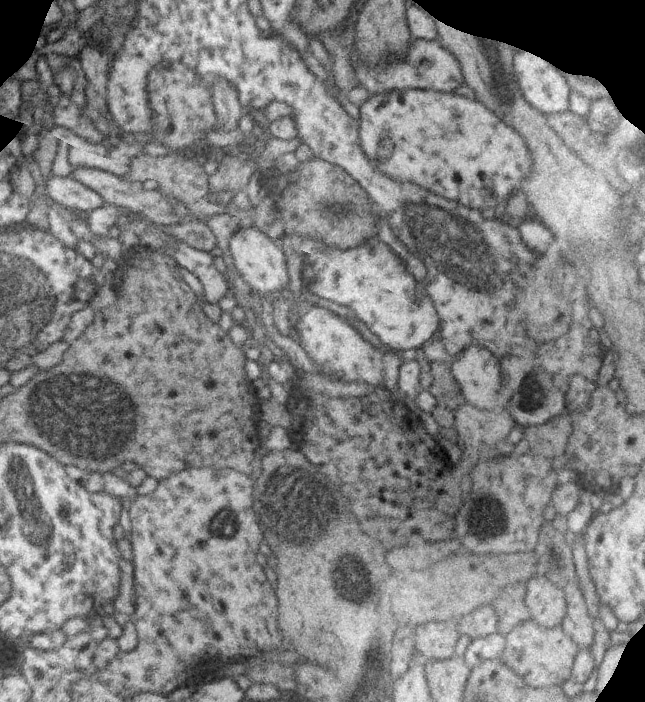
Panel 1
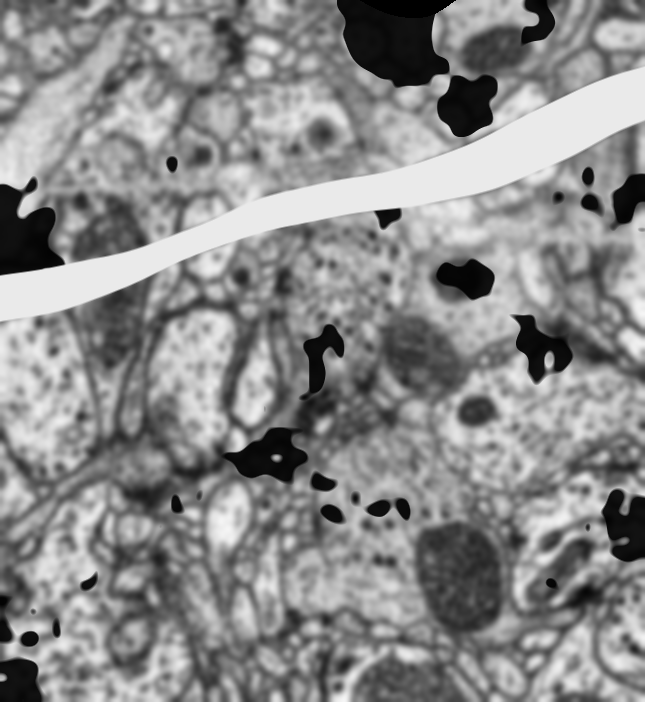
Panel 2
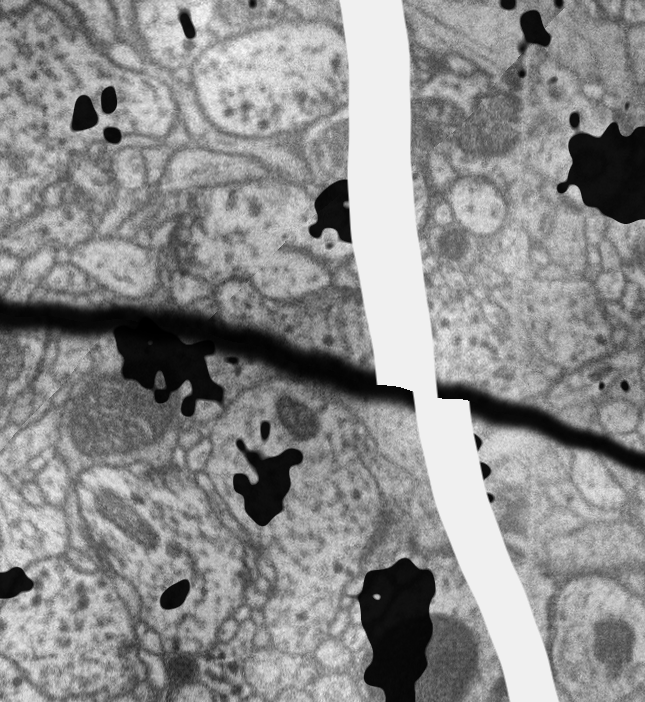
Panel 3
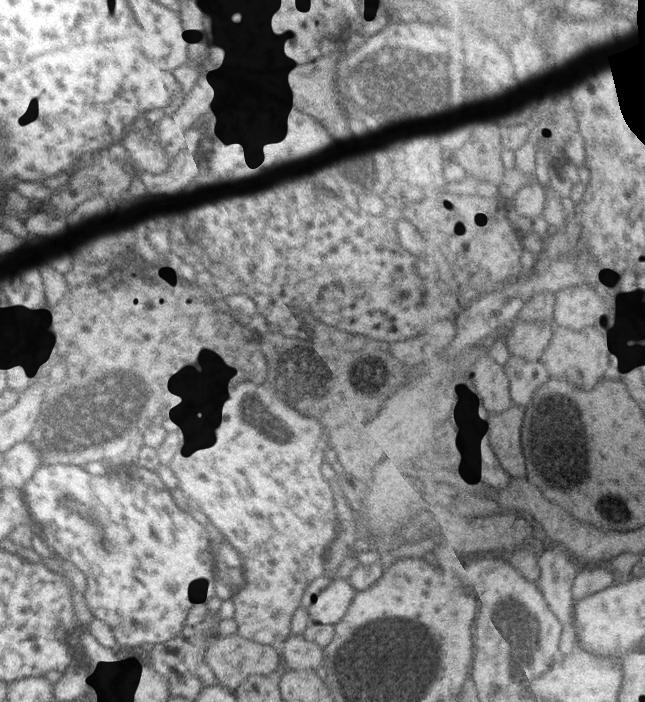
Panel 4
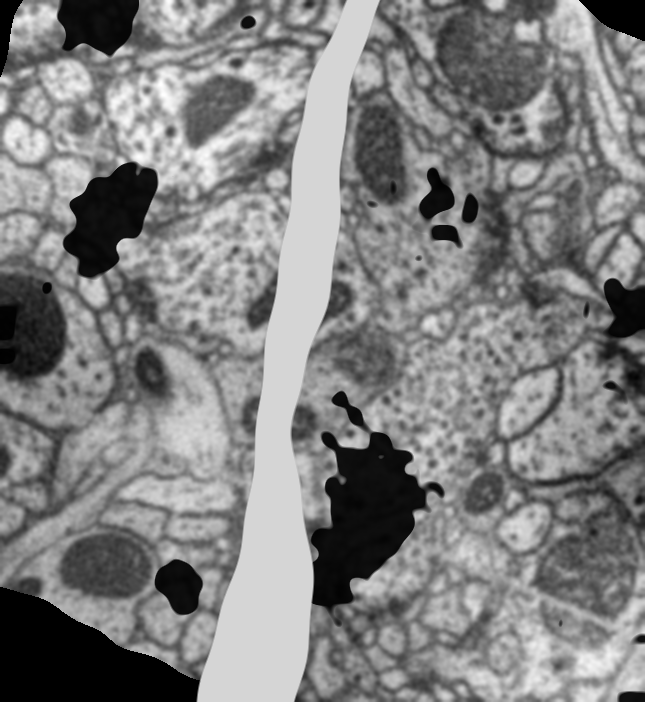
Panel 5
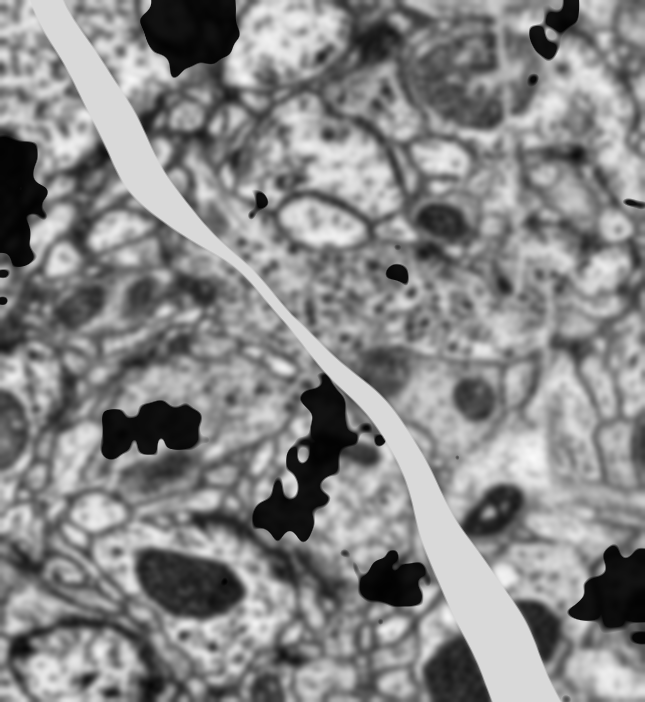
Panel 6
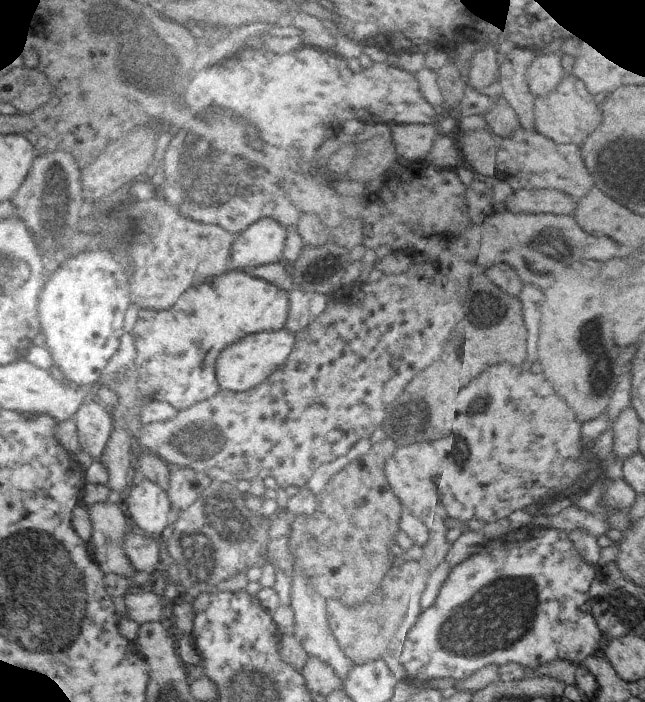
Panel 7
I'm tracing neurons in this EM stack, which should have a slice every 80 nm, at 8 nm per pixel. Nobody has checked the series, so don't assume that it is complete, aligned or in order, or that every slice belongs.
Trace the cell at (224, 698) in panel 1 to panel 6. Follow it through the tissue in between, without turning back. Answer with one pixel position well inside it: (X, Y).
(389, 631)

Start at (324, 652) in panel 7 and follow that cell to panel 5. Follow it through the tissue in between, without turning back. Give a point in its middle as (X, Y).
(417, 104)

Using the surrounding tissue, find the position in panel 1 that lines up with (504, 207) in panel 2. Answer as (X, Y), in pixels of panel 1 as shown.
(385, 649)

